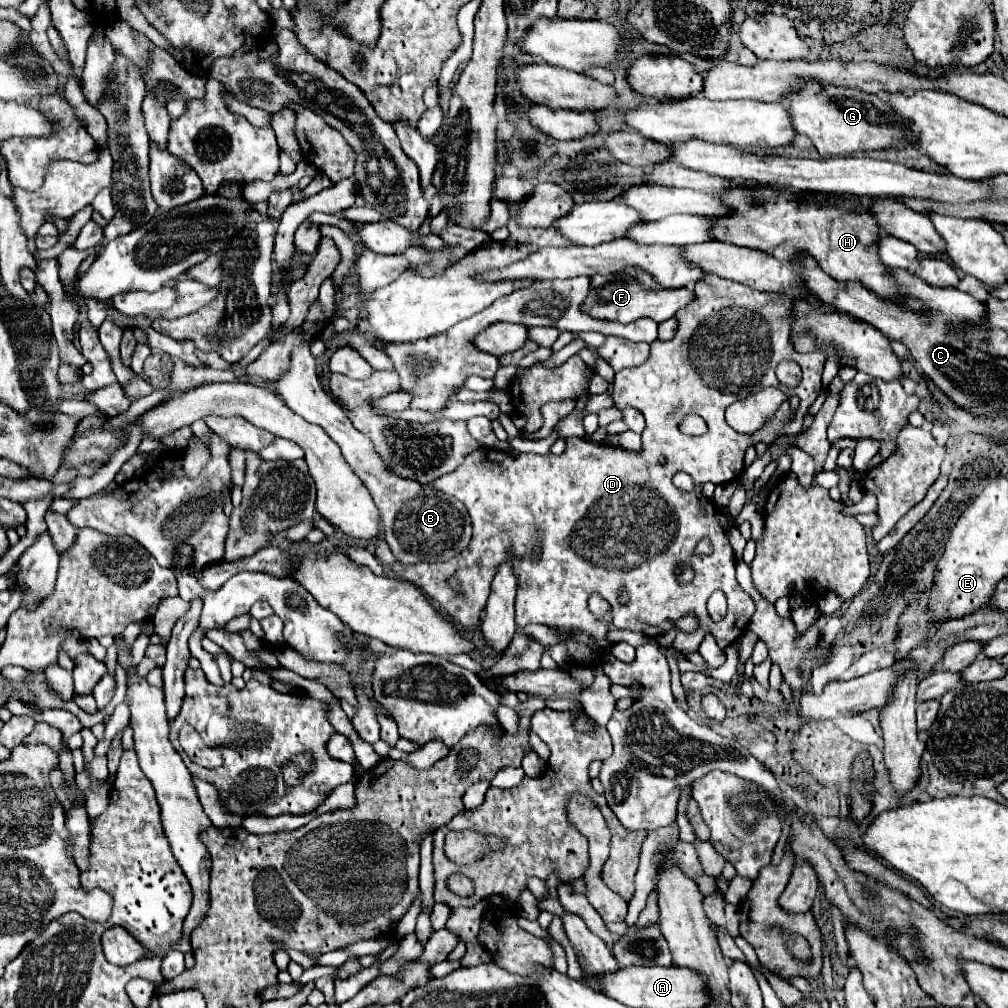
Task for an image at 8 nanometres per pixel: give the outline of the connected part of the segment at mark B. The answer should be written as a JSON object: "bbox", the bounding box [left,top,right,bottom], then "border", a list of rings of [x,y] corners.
{"bbox":[274,341,472,565],"border":[[[302,341],[292,349],[290,365],[274,381],[274,389],[292,411],[296,411],[306,421],[320,425],[338,443],[344,459],[368,487],[376,507],[380,509],[384,539],[390,545],[396,561],[404,565],[444,563],[458,555],[462,549],[466,549],[472,537],[472,525],[464,503],[436,491],[432,485],[398,479],[396,475],[390,475],[390,471],[386,471],[386,465],[374,451],[372,441],[366,435],[358,433],[358,429],[350,423],[346,413],[322,389],[316,375],[316,359],[310,353],[308,341]]]}

